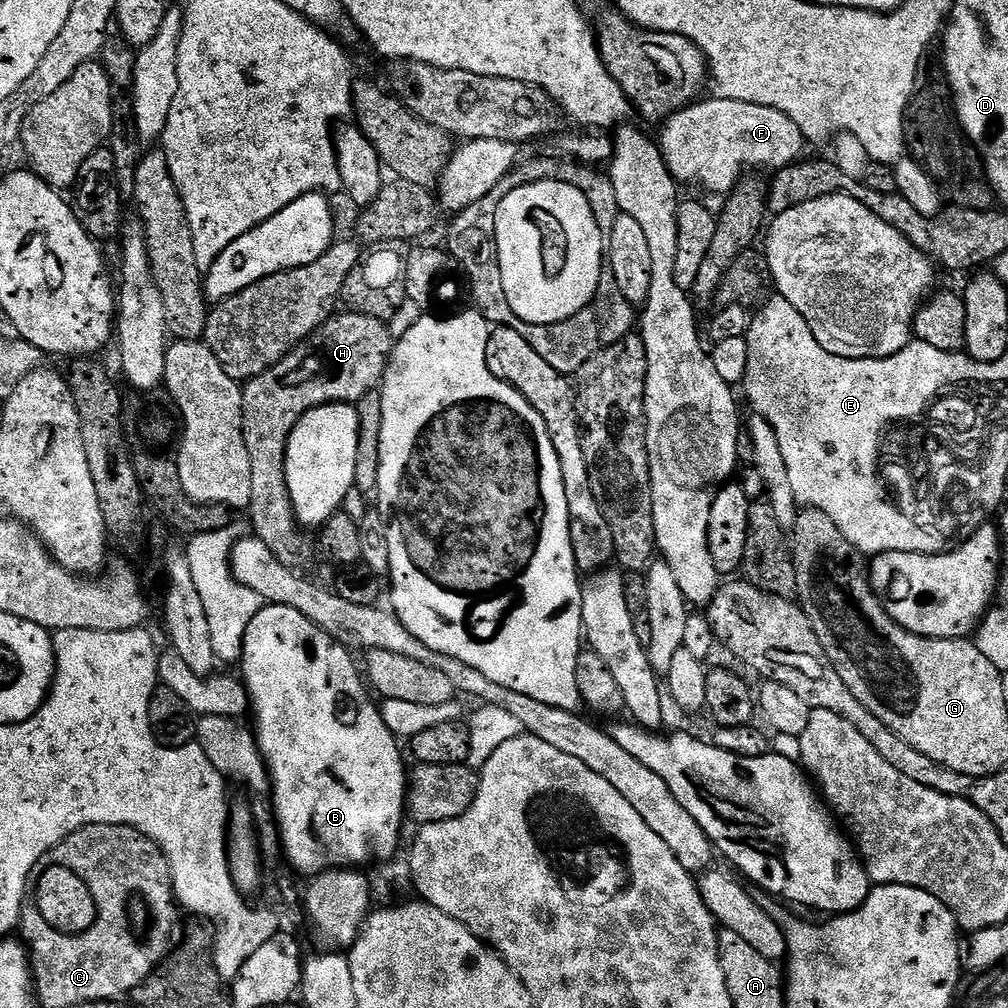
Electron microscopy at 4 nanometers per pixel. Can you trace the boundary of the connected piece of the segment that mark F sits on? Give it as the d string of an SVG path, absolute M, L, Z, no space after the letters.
M711 99L704 100L701 104L689 103L679 112L672 113L663 121L661 128L664 129L661 130L660 136L658 135L660 153L664 156L670 174L681 185L697 184L708 192L727 194L740 183L745 174L751 173L748 172L751 168L779 170L797 163L803 157L800 155L806 147L804 135L786 113L780 112L777 108L758 106L741 100Z

